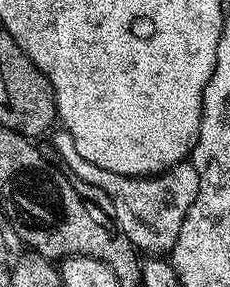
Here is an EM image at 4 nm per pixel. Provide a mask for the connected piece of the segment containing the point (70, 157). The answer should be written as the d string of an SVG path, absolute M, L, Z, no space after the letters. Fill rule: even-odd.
M57 130L50 140L54 148L58 149L63 166L76 179L78 177L81 184L97 186L110 197L111 204L114 205L111 218L115 226L137 249L156 257L171 252L172 246L178 241L178 233L182 233L182 221L186 221L186 213L190 213L190 205L194 205L194 197L198 197L200 192L198 169L194 169L191 161L176 163L159 175L123 175L110 173L110 169L101 169L99 165L86 161L86 157L81 157L74 145L76 138L66 130Z

